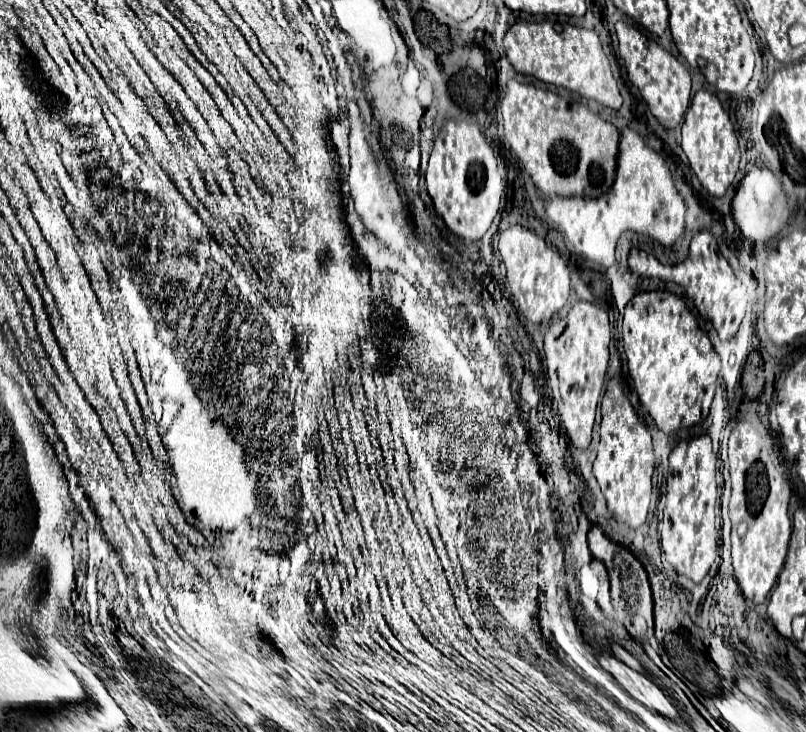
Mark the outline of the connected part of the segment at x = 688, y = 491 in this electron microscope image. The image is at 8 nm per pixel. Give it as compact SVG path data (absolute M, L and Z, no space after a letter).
M707 434L689 442L679 442L669 454L667 474L667 504L663 518L669 520L665 540L661 540L667 562L693 582L701 582L719 554L719 484L717 484L717 456L711 450L711 438Z

